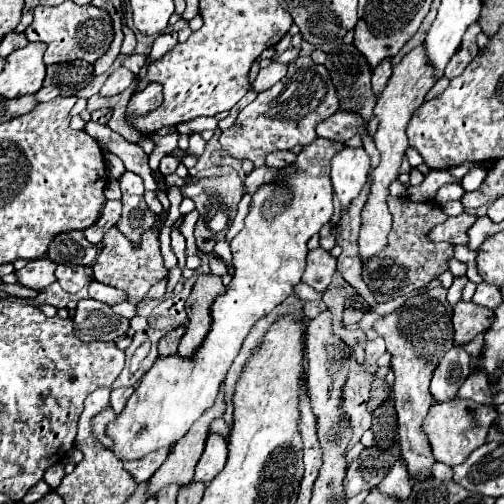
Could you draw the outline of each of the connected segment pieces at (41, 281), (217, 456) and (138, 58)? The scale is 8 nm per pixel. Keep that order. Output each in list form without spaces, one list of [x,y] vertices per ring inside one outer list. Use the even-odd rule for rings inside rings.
[[[47,257],[33,259],[23,269],[15,271],[17,283],[21,283],[23,287],[29,287],[29,289],[35,289],[35,291],[43,291],[45,287],[49,287],[55,281],[55,267],[57,265],[53,261],[49,261]]]
[[[209,433],[201,461],[195,467],[193,481],[211,483],[215,475],[225,467],[225,461],[227,461],[227,441],[217,433]]]
[[[131,55],[131,57],[123,59],[123,67],[127,67],[131,73],[139,75],[141,67],[145,65],[145,61],[147,61],[147,57],[145,57],[145,55]]]

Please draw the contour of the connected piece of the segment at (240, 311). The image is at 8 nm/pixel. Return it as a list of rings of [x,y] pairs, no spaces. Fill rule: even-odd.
[[[319,137],[305,145],[297,153],[297,159],[289,163],[289,167],[293,165],[297,171],[283,171],[275,181],[265,183],[255,191],[245,217],[245,227],[231,241],[233,279],[225,295],[213,303],[213,331],[209,331],[205,347],[197,349],[189,359],[179,355],[159,357],[143,375],[121,415],[105,427],[107,437],[115,443],[113,453],[117,459],[137,461],[161,447],[175,445],[189,431],[193,421],[213,405],[219,385],[253,323],[293,295],[293,285],[301,281],[305,269],[307,241],[333,217],[329,169],[333,155],[343,147],[345,143],[341,141]]]

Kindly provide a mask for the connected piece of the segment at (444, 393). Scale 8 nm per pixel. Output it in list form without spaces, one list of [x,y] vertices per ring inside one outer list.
[[[455,345],[449,353],[445,353],[437,371],[433,373],[433,379],[431,379],[433,399],[437,403],[455,399],[459,387],[471,375],[471,371],[473,371],[471,355],[461,345]]]

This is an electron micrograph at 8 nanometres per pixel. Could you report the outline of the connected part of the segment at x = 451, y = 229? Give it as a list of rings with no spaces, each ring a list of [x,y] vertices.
[[[461,213],[457,217],[449,217],[441,225],[435,225],[427,237],[429,237],[429,241],[435,241],[435,243],[445,241],[451,245],[467,245],[467,229],[473,223],[475,223],[475,217]]]

